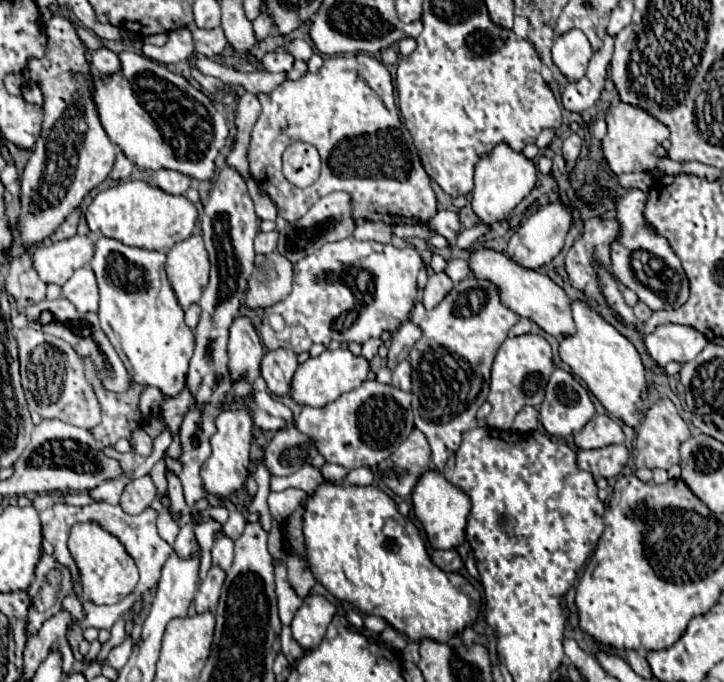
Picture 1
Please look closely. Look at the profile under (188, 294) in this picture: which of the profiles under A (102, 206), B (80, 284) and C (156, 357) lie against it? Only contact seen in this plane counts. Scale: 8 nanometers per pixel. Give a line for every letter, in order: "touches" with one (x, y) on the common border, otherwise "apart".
A: touches (179, 241)
B: apart
C: touches (170, 282)

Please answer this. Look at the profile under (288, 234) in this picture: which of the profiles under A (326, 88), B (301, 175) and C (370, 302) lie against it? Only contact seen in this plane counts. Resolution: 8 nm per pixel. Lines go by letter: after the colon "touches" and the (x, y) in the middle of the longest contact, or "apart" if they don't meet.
A: touches (327, 195)
B: apart
C: touches (321, 247)

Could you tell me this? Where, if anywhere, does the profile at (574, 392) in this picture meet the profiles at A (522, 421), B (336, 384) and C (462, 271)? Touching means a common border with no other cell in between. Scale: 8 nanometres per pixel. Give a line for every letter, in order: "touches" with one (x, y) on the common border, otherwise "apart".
A: touches (539, 419)
B: apart
C: apart

